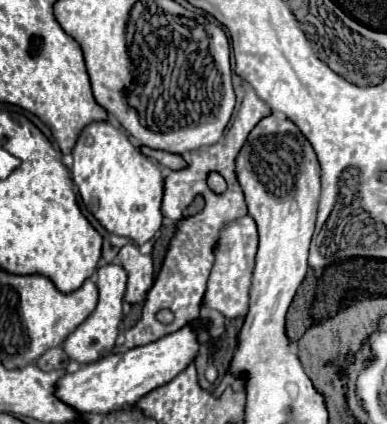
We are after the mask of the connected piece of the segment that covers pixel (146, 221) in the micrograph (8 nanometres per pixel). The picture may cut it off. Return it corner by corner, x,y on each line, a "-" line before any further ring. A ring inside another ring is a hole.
109,121
89,123
73,147
73,159
71,175
79,195
85,207
109,233
129,237
141,245
159,231
163,221
161,169
137,147
133,147
125,133
121,133
-
85,135
93,137
93,145
85,145

